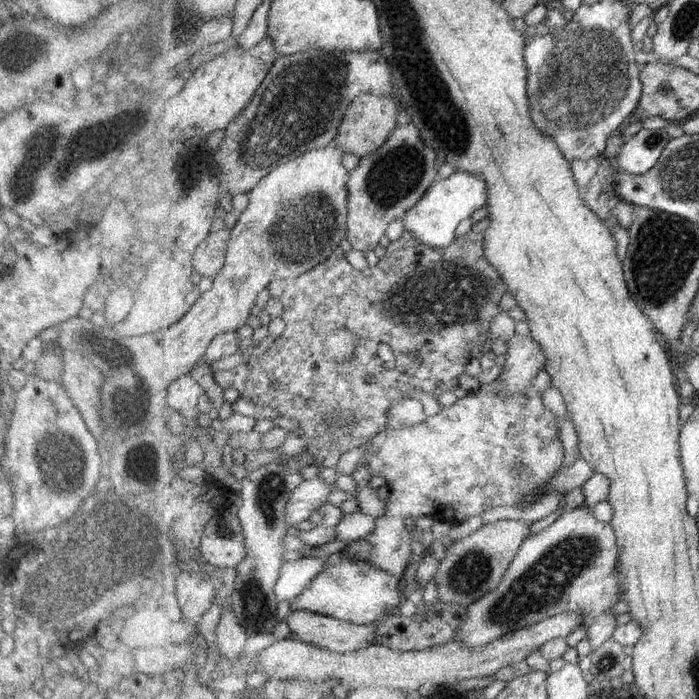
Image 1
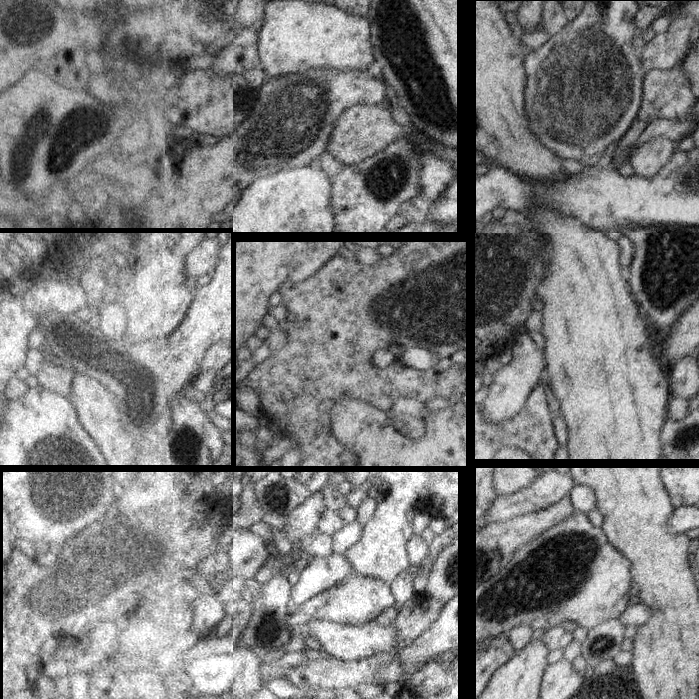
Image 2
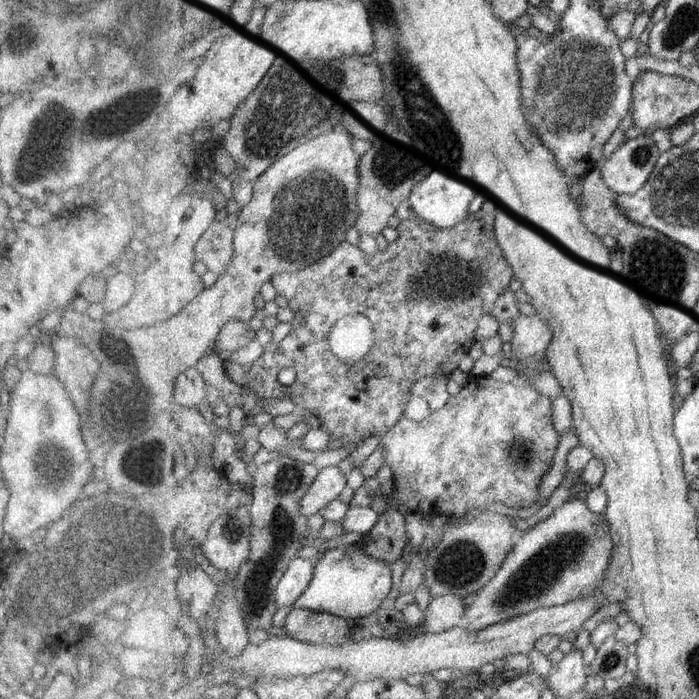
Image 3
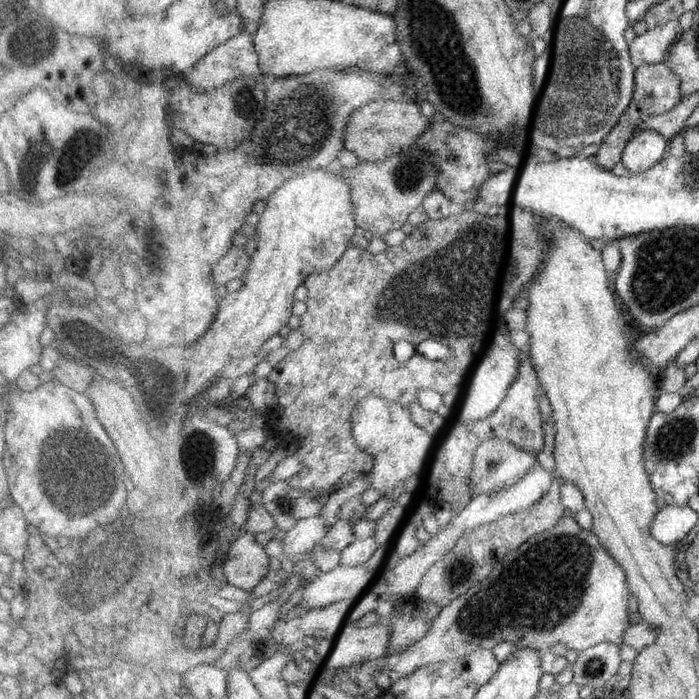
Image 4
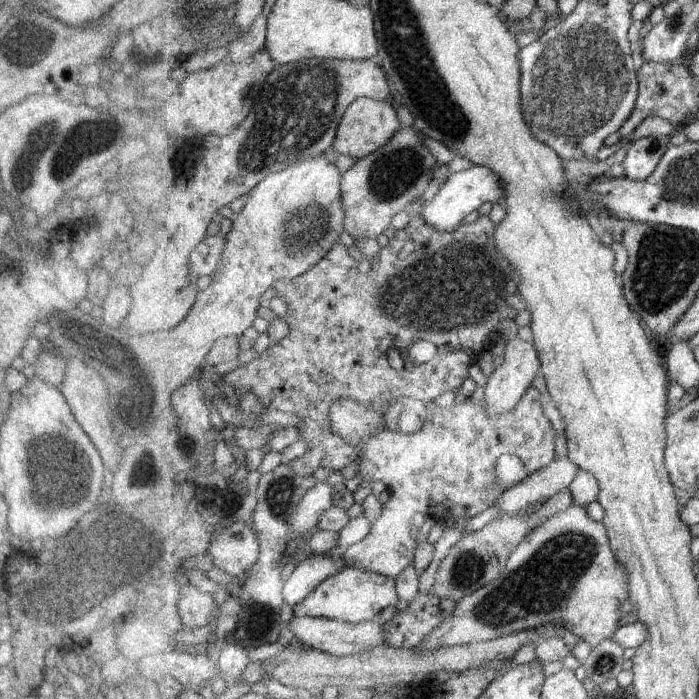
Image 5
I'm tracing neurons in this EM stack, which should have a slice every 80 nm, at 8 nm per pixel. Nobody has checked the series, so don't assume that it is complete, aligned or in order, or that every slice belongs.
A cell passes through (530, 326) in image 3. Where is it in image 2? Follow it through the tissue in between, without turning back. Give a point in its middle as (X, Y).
(511, 389)

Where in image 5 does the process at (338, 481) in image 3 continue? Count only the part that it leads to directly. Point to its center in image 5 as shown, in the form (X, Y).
(317, 502)

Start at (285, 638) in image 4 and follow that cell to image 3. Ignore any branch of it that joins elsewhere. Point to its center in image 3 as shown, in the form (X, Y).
(347, 583)

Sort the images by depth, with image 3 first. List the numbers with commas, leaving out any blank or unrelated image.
3, 1, 5, 2, 4

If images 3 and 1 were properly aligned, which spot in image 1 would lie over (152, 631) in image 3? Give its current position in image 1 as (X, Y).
(154, 627)

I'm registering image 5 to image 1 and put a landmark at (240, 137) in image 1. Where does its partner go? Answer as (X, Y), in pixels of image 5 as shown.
(238, 139)

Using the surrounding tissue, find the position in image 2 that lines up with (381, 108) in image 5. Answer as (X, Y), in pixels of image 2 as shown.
(377, 109)

